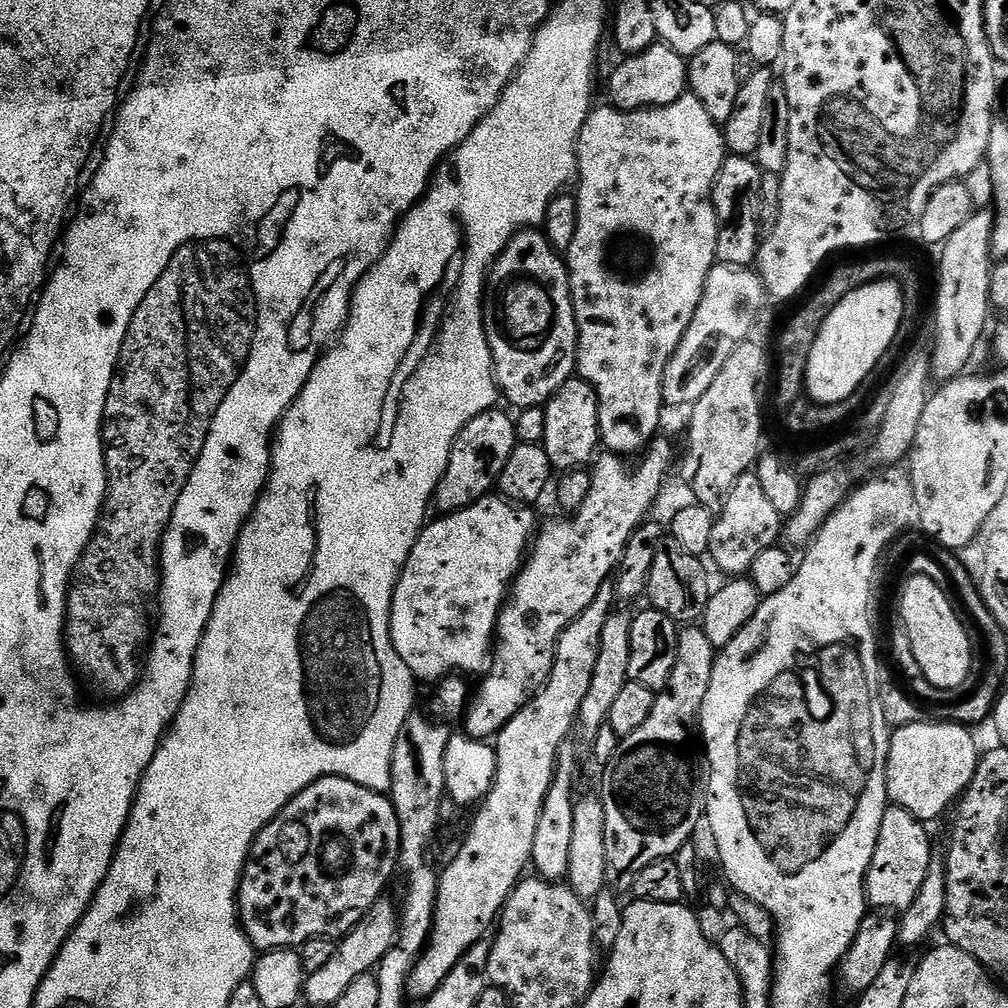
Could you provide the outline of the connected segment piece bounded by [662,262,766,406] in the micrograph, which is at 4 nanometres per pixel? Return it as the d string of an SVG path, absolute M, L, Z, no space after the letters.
M719 262L713 264L686 334L682 334L664 371L662 394L665 405L691 406L698 402L698 398L702 398L702 394L706 394L710 382L718 378L722 362L730 358L736 345L745 343L751 337L748 335L756 324L756 311L763 306L764 300L764 284L755 271L732 268Z

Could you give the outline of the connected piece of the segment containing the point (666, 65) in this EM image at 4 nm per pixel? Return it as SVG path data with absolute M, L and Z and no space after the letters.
M657 42L638 54L624 56L621 61L608 80L608 96L612 99L609 100L611 107L621 108L627 112L639 108L661 108L670 106L670 102L678 102L678 98L685 95L688 86L688 60L678 55L670 45Z

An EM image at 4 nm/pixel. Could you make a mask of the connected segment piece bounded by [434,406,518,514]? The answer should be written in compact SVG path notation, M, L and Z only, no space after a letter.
M500 406L478 414L478 418L471 420L458 434L450 450L450 462L436 487L435 511L440 514L457 512L489 495L497 487L502 470L517 443L516 421L511 415L508 417Z

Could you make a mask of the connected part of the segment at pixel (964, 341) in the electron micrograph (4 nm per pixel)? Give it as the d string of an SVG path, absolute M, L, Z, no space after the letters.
M988 210L973 211L971 216L966 218L966 222L962 222L962 226L958 226L958 230L954 230L954 234L950 234L950 238L939 249L940 252L940 277L936 280L936 333L932 336L932 356L930 355L930 376L933 381L947 382L955 380L956 377L965 375L969 371L968 363L972 360L972 355L976 352L976 347L980 344L980 339L985 339L988 324L988 312L992 308L990 302L990 274L992 273L993 260L988 251L988 237L992 231L992 214Z

